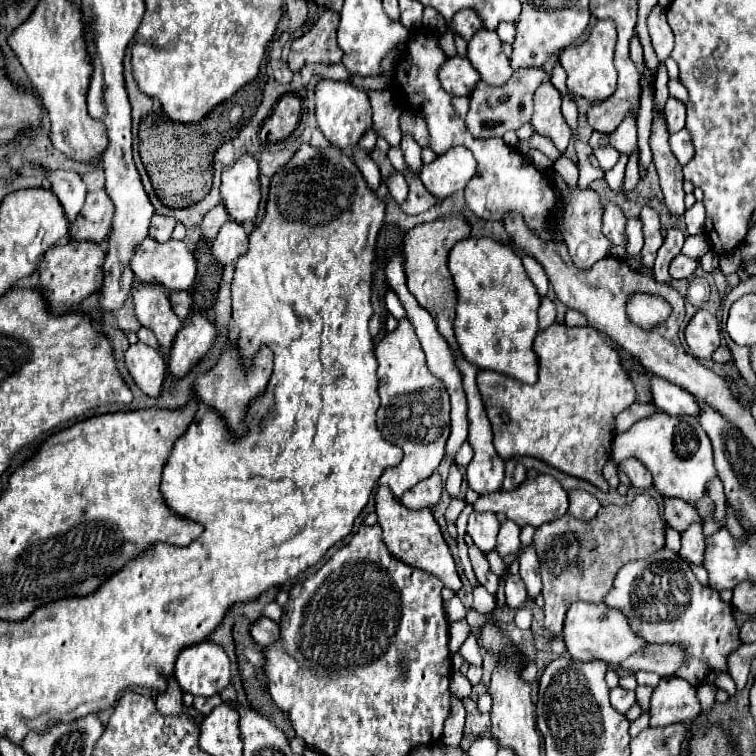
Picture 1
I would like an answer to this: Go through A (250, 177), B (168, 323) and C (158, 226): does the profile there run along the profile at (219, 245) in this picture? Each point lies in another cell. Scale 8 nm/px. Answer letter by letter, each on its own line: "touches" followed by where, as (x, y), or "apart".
A: touches (238, 222)
B: apart
C: apart

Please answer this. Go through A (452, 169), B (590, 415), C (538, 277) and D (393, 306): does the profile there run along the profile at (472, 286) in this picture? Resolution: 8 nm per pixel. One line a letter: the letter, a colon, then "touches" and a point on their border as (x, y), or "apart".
A: apart
B: touches (519, 380)
C: touches (529, 277)
D: apart

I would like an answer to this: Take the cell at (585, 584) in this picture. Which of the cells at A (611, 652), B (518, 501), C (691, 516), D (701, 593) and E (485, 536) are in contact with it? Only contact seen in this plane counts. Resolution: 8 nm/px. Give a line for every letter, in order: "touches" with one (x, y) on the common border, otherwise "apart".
A: touches (570, 606)
B: touches (551, 521)
C: touches (663, 517)
D: touches (627, 563)
E: apart

